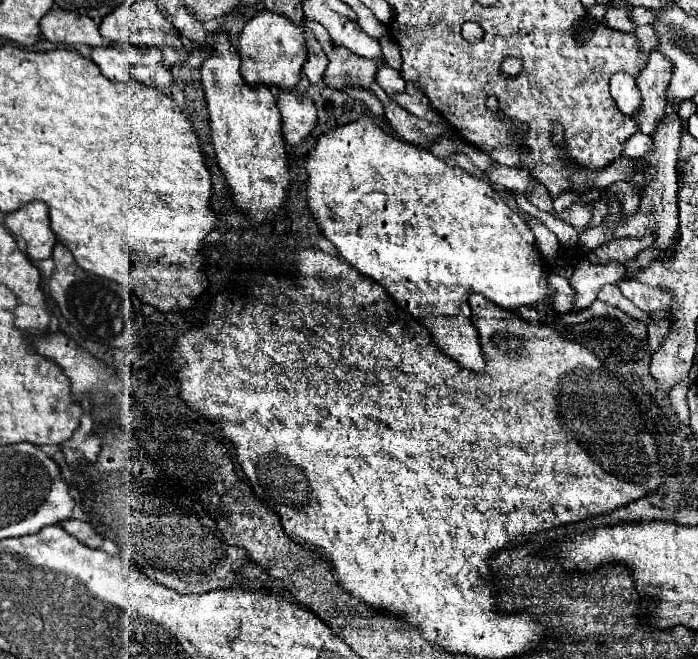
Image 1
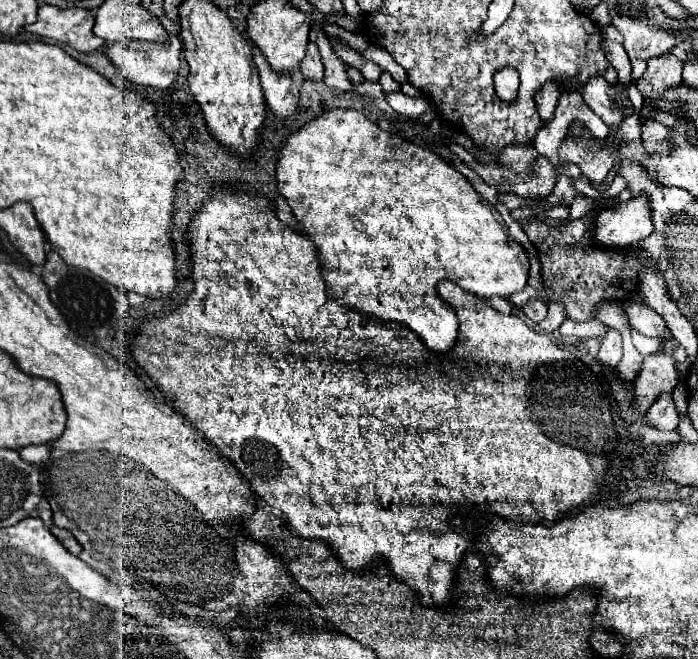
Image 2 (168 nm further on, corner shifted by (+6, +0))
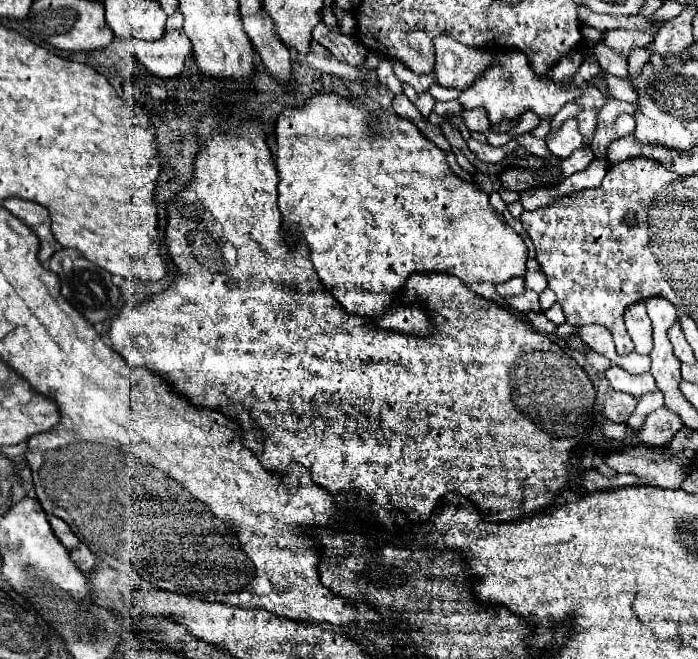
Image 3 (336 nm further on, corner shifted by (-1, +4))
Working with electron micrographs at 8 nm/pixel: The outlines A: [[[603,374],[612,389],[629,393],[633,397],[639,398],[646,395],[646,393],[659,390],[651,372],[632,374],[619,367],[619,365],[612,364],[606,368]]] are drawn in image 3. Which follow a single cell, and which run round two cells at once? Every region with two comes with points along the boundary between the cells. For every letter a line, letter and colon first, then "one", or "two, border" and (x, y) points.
A: one

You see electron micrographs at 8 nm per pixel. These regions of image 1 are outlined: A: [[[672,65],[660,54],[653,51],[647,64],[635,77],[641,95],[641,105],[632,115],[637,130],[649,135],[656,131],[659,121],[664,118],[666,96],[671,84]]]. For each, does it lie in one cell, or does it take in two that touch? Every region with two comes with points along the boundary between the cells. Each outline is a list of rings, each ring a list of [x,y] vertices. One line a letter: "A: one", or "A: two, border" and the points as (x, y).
A: one

